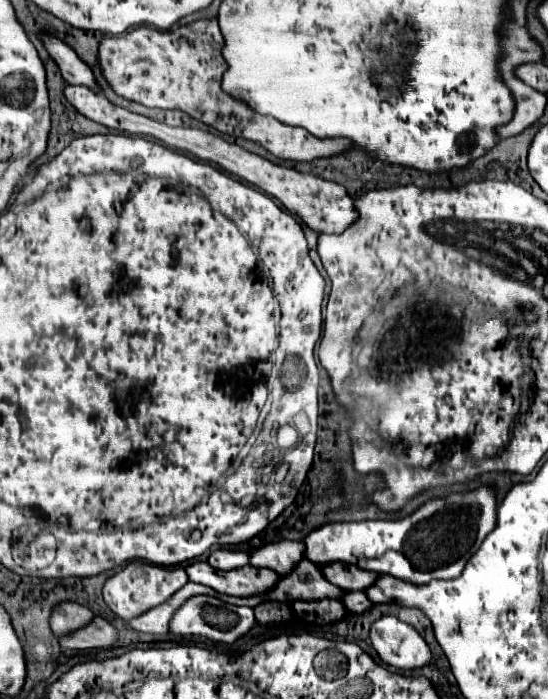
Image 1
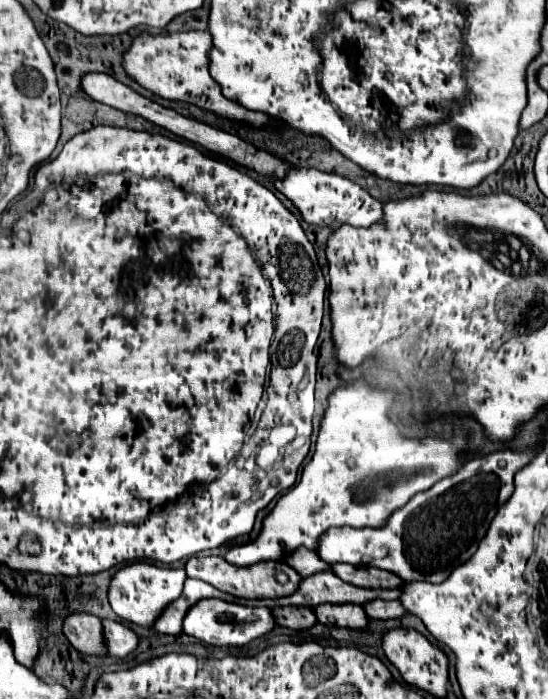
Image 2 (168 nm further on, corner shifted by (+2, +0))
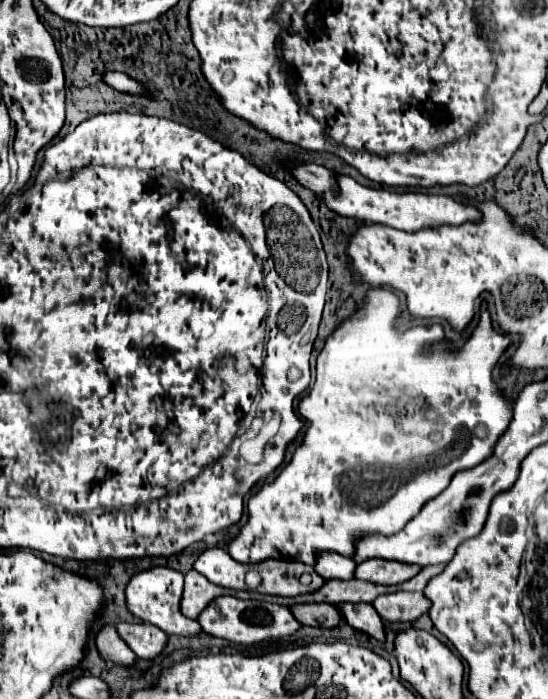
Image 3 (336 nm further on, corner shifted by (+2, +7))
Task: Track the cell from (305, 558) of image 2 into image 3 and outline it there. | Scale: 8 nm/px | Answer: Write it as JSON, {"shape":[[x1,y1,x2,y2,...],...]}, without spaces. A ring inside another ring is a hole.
{"shape":[[319,552,317,554,317,562,315,562,315,572,329,580,329,578,339,578,339,580,349,580,353,578,353,570,355,570,355,562,347,556,341,554,333,554,333,552]]}

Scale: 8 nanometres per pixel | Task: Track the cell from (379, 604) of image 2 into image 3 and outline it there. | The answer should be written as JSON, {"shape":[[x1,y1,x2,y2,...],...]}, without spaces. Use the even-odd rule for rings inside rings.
{"shape":[[421,592,383,594,373,602,377,614,389,622,413,622,429,610,429,602]]}

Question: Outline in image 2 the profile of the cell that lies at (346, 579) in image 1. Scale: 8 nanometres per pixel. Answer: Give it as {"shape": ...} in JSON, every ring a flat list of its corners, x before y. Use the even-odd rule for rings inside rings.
{"shape":[[333,565,333,573,341,577,343,581,357,585,357,587,369,587,369,589,395,589,401,587,405,581,401,577,373,567,353,567,353,565]]}

